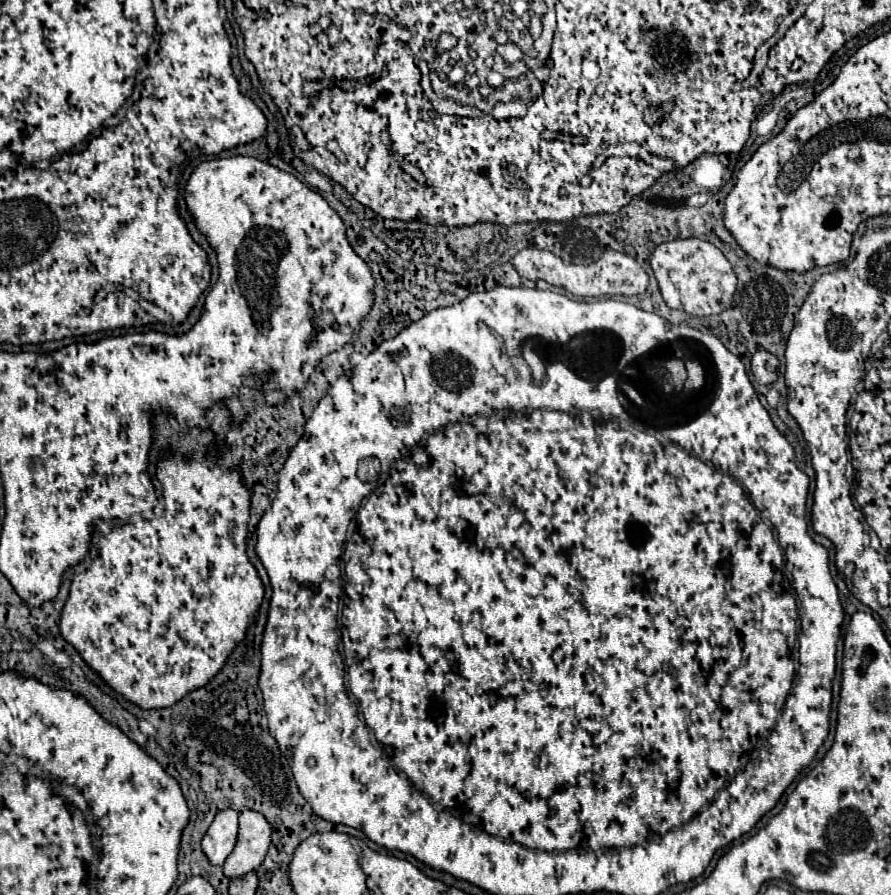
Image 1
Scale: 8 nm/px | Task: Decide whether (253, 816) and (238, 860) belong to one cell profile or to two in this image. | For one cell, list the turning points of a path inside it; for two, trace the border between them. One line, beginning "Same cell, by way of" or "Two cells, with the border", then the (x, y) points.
Same cell, by way of (243, 838)

